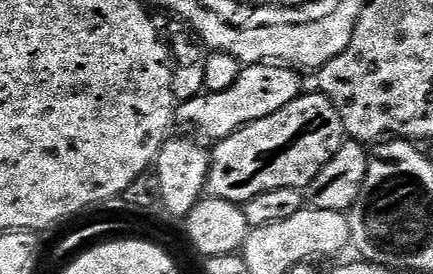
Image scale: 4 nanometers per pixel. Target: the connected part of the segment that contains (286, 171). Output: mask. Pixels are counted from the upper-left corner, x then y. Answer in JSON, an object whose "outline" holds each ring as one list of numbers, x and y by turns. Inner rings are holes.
{"outline":[[301,94,282,110,277,110,261,120,247,123,243,128,237,128,233,136,219,141,213,147,216,149,210,152,207,195,243,206,250,198,266,194,266,190,282,190,282,186,307,189,308,184,314,182,314,178,318,178,322,166,326,166,326,162,330,162,330,158,338,154,346,139,342,118,338,118,338,110,324,95,315,95]]}

